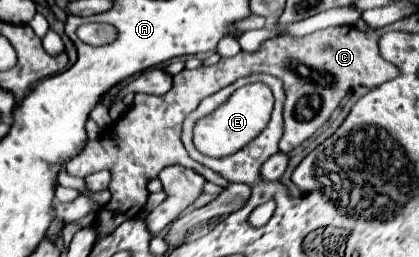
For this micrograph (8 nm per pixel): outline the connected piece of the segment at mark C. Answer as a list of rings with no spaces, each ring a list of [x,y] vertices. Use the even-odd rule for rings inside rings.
[[[330,26],[302,38],[280,36],[264,42],[256,52],[238,52],[232,58],[220,58],[220,62],[214,66],[182,70],[174,76],[174,86],[164,96],[136,94],[130,110],[116,122],[116,130],[106,132],[94,142],[88,142],[84,150],[66,164],[68,174],[80,178],[86,178],[88,174],[104,168],[112,172],[112,200],[98,212],[98,236],[102,238],[102,234],[108,234],[114,226],[134,218],[142,210],[148,198],[146,184],[148,180],[156,178],[164,166],[180,164],[202,174],[208,182],[220,186],[230,184],[224,176],[214,174],[214,170],[194,162],[180,140],[184,118],[200,104],[202,98],[248,74],[276,76],[278,80],[282,80],[286,90],[286,102],[282,112],[284,134],[278,144],[280,152],[286,154],[300,146],[304,140],[308,140],[330,118],[340,100],[354,86],[376,88],[400,74],[394,64],[388,64],[380,56],[378,40],[380,32],[366,34],[354,26],[334,26],[334,32]]]

